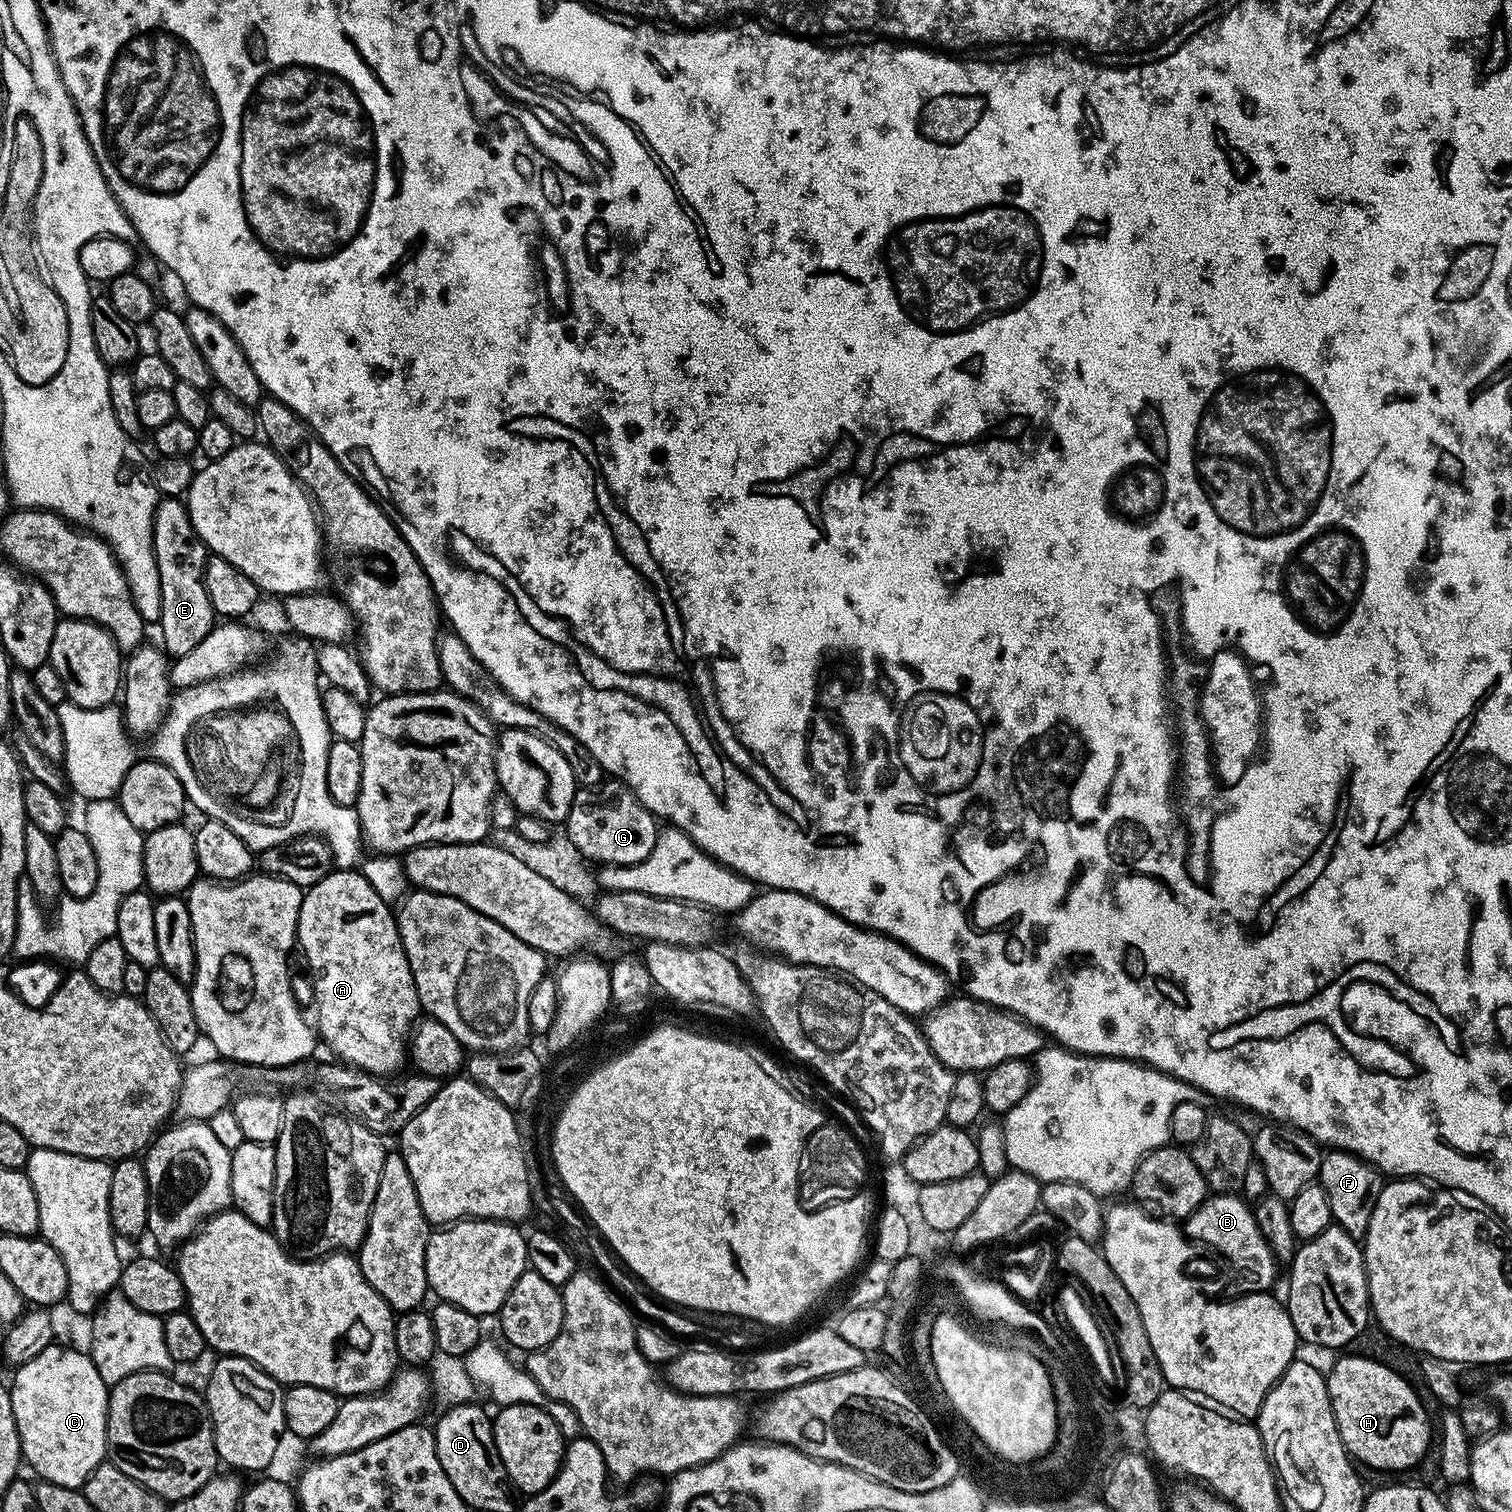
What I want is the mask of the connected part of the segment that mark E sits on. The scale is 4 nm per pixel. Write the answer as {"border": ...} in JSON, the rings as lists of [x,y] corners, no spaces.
{"border":[[[164,498],[156,507],[152,549],[158,566],[160,587],[159,643],[169,657],[179,658],[188,654],[198,642],[206,638],[218,620],[216,611],[210,606],[210,594],[206,594],[204,581],[210,553],[194,530],[187,503],[183,499]]]}

